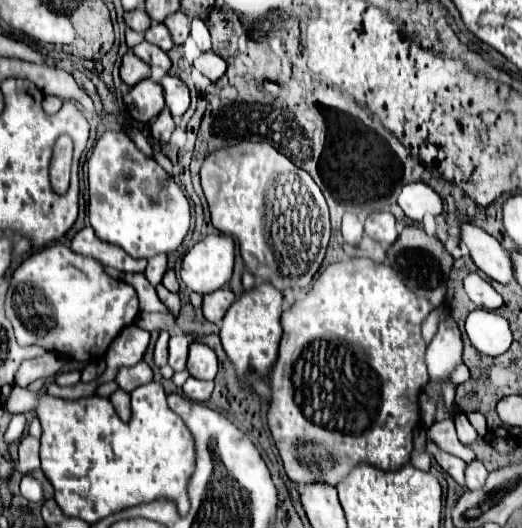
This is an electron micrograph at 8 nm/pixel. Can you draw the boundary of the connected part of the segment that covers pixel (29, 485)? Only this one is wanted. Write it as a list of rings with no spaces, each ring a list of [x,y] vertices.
[[[27,475],[21,479],[21,495],[27,501],[43,501],[43,485],[33,475]]]

